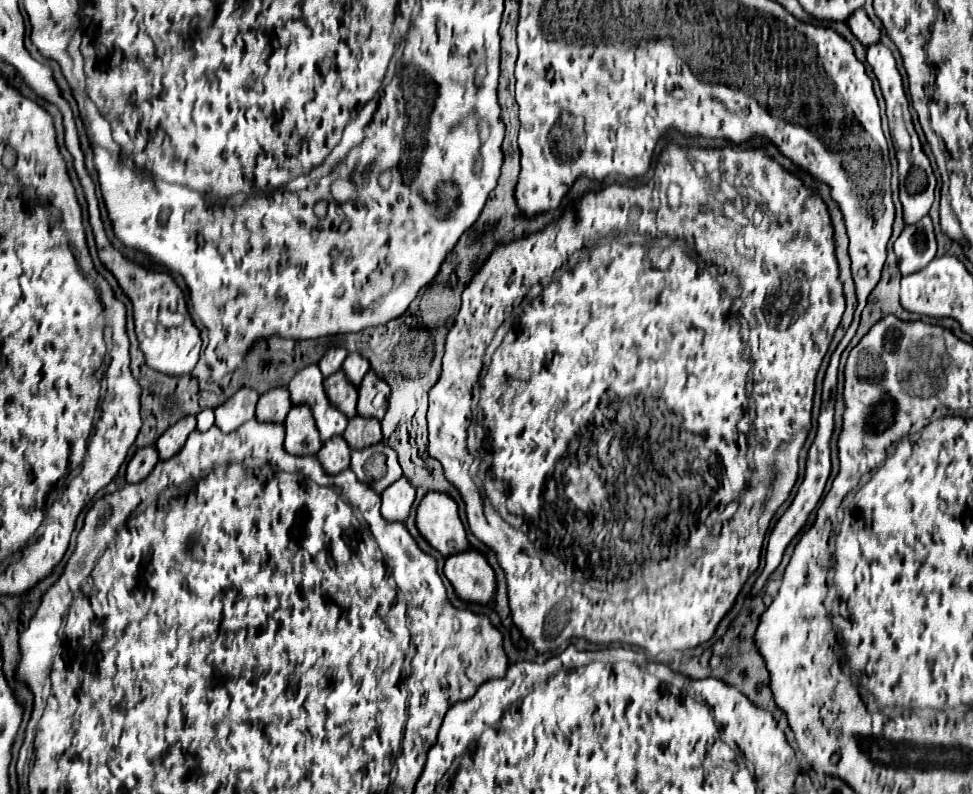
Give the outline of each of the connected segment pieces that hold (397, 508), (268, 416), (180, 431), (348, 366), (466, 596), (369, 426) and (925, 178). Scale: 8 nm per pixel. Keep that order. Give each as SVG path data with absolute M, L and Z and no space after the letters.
M402 476L392 486L388 486L388 490L384 490L380 496L382 496L382 516L386 520L404 522L414 504L416 490L408 482L408 478Z
M274 388L260 396L256 406L256 418L260 422L284 422L292 408L288 388Z
M186 416L182 420L178 420L174 426L170 426L156 442L156 450L160 454L160 460L168 460L174 454L178 454L194 428L196 428L194 416Z
M354 352L354 354L348 354L348 358L344 360L342 370L344 370L344 374L348 376L348 380L350 380L354 386L358 386L358 384L362 382L364 374L370 370L370 364L368 364L366 358L362 358L360 354Z
M476 548L448 556L444 574L456 594L466 602L488 604L496 594L496 572L488 564L488 558Z
M354 416L354 418L350 418L350 422L348 422L346 430L344 430L344 438L346 438L346 442L350 444L352 450L374 446L376 442L382 440L380 420Z
M876 42L872 48L866 50L868 56L868 64L872 66L884 100L886 100L886 116L888 116L888 124L890 124L890 132L892 132L892 140L894 140L894 148L896 148L896 158L898 158L898 176L900 176L900 202L904 208L904 222L906 224L916 224L922 216L928 214L932 202L934 202L934 188L936 188L936 178L930 166L928 156L924 154L918 134L912 126L912 116L910 116L910 104L908 98L904 94L902 88L902 78L900 72L896 70L896 62L892 52L882 44Z

